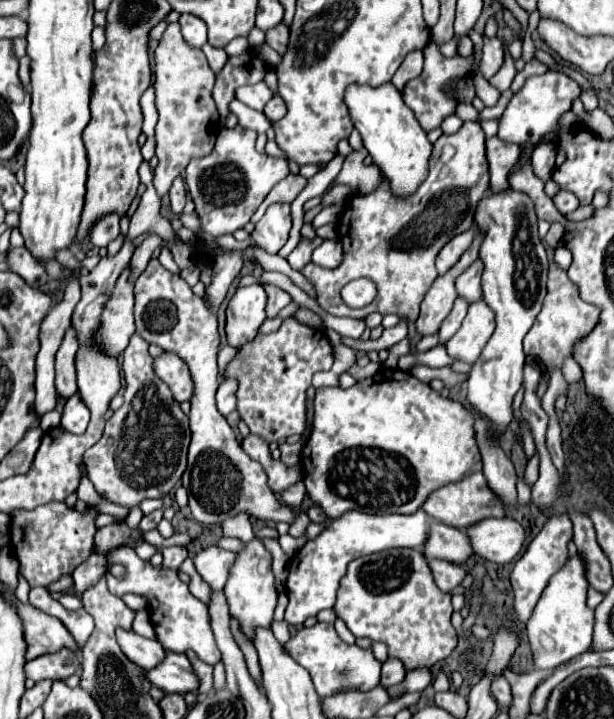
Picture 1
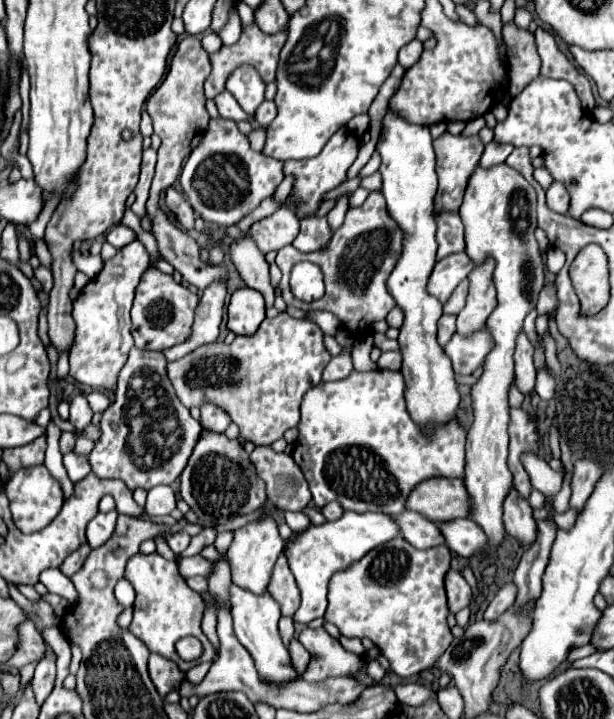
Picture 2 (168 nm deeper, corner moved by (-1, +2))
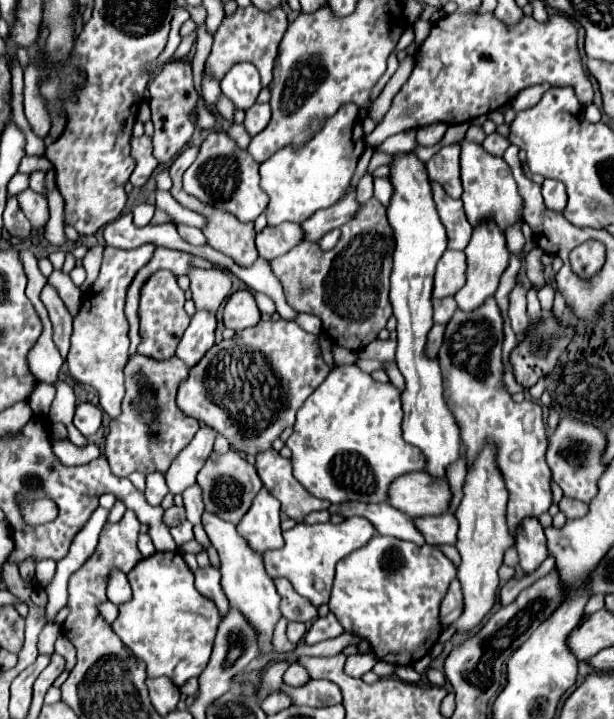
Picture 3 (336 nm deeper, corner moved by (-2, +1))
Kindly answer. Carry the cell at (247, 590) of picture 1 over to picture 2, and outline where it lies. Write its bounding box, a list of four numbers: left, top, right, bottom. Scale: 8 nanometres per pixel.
[227,514,283,596]

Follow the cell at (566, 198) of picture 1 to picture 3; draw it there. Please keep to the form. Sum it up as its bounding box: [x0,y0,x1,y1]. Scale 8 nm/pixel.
[542,179,568,211]

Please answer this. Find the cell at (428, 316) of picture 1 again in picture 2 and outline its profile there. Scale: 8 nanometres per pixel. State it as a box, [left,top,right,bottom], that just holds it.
[427,254,475,304]

